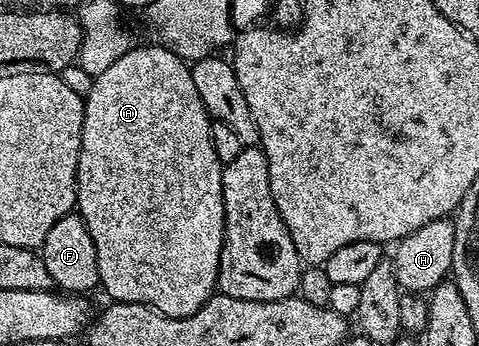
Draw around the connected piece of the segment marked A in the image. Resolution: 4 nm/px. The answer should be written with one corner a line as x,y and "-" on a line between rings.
160,43
141,45
129,48
125,54
107,71
94,77
93,86
85,96
85,114
83,115
83,135
79,151
79,167
77,168
77,203
76,212
81,214
83,223
95,243
97,256
97,279
100,288
105,288
110,302
139,303
150,305
168,317
186,317
195,315
199,307
208,297
212,297
217,289
217,272
221,248
225,238
225,212
223,211
223,179
221,160
215,155
215,147
211,147
211,114
205,109
203,99
199,99
199,91
195,91
195,79
192,68
180,57
174,55

